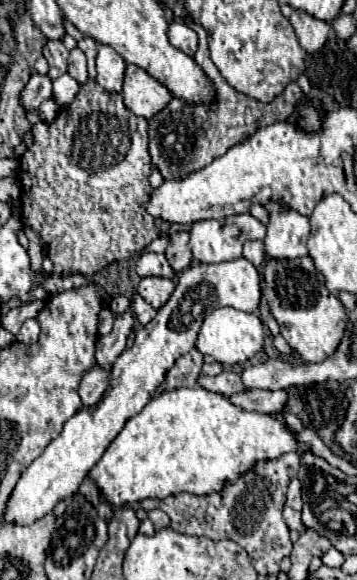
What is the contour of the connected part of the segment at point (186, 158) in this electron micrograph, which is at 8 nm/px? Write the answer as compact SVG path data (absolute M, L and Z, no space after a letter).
M189 22L189 26L199 34L199 50L193 58L203 68L205 76L213 82L215 96L213 96L213 102L209 102L209 104L203 104L203 102L187 104L181 98L173 98L161 112L157 112L149 120L149 154L151 154L153 166L161 172L163 180L185 178L187 174L197 172L203 166L211 164L213 158L223 156L231 146L235 146L237 142L247 138L253 130L269 126L273 122L287 120L287 116L293 112L295 104L303 96L301 88L295 82L291 82L283 94L279 94L275 100L271 100L267 104L257 102L255 98L249 98L249 96L237 92L235 88L231 88L225 82L225 78L219 74L219 70L211 62L209 46L207 46L207 32L203 30L203 26L199 26L195 22Z

